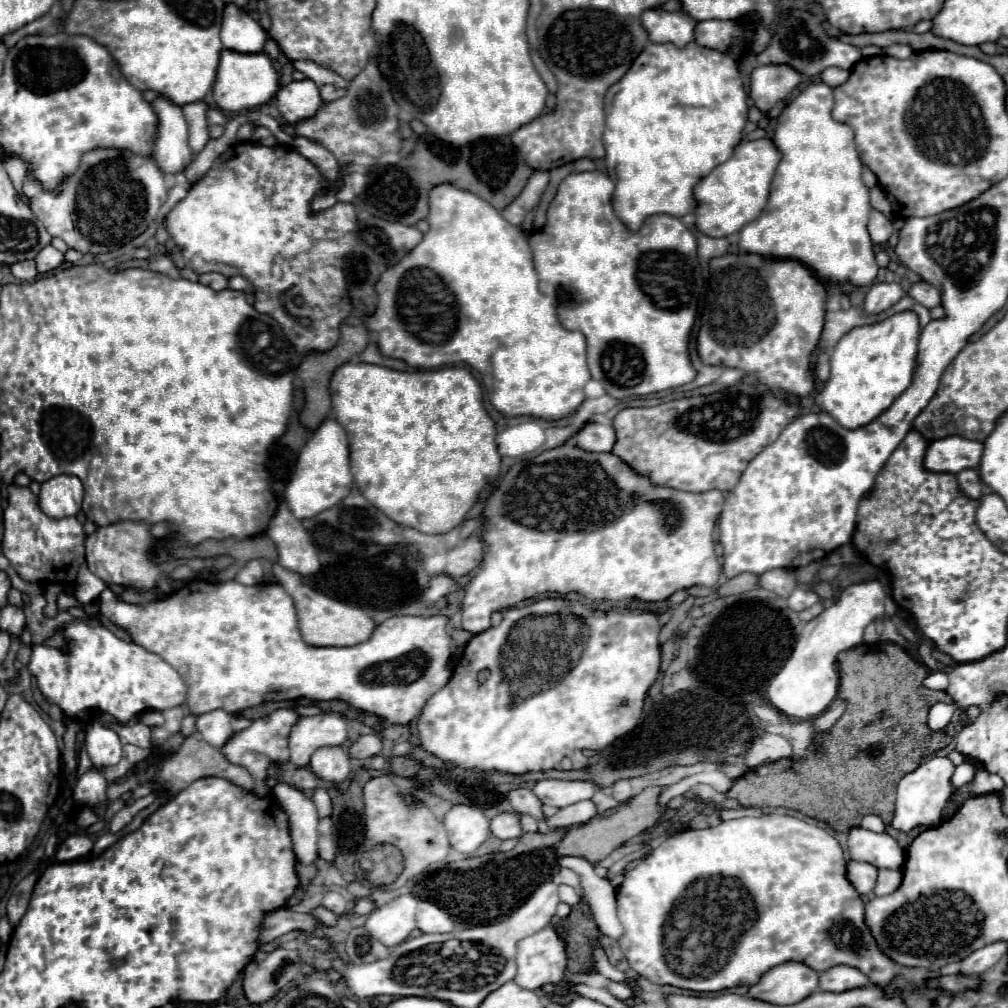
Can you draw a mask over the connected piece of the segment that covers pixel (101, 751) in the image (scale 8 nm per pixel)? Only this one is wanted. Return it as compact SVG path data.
M94 722L88 726L88 732L86 732L86 752L92 764L98 770L102 770L106 766L114 766L120 762L122 744L114 730L102 726L100 722Z

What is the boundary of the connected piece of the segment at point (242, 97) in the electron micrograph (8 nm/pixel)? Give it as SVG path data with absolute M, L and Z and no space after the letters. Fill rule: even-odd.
M224 50L220 64L218 64L218 76L214 84L214 102L226 110L226 112L240 112L248 108L260 108L272 100L272 96L280 90L278 72L272 66L272 60L260 52L260 54L240 54L232 50Z

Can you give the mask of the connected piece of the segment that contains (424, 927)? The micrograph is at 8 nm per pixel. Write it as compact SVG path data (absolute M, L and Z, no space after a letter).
M422 900L418 904L416 924L422 932L430 932L430 934L434 934L434 932L452 932L454 930L452 918L442 908L438 908L436 904L426 902L426 900Z

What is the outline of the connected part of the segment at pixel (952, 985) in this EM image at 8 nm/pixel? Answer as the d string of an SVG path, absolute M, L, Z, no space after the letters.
M942 976L942 978L934 980L932 986L944 988L944 990L948 990L948 992L954 994L954 992L964 990L964 986L976 986L976 978L964 978L964 976L960 976L960 978L956 978L956 976Z

